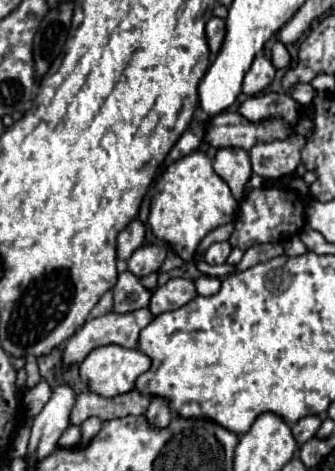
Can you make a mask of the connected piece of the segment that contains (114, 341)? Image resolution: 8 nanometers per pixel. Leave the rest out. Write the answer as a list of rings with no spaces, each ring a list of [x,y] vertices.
[[[149,307],[131,313],[107,313],[103,317],[91,319],[77,331],[65,351],[63,363],[81,363],[93,349],[105,345],[121,345],[125,349],[135,349],[139,343],[139,333],[153,321]]]

